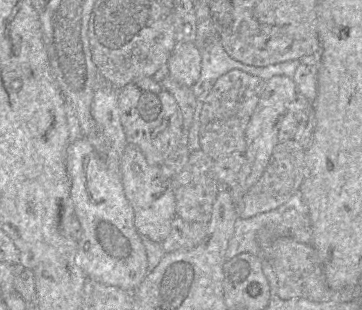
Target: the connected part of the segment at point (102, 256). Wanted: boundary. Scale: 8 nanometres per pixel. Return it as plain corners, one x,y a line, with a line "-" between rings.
111,85
98,87
91,114
109,139
110,150
106,157
101,157
84,137
69,143
66,148
70,198
82,228
77,260
88,278
134,292
149,272
146,249
134,226
134,211
122,187
120,166
128,143
121,125
118,90

